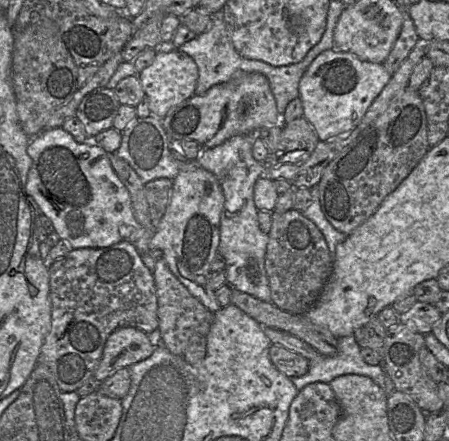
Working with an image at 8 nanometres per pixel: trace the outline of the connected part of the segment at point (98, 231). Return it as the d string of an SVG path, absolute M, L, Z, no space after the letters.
M62 127L45 129L37 136L30 138L31 139L27 147L27 154L32 159L32 165L28 172L25 190L26 193L35 200L41 213L43 213L51 220L54 227L54 231L58 234L60 239L67 241L72 246L72 248L78 249L105 248L121 241L127 241L133 244L143 236L143 227L136 221L133 214L129 191L121 182L114 169L112 168L109 153L107 153L101 146L97 145L95 141L93 141L93 143L88 144L78 143L75 141L74 137L69 132L65 131Z

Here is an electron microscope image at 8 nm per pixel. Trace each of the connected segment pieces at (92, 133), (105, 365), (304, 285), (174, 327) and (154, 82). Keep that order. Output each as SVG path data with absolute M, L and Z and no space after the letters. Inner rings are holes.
M96 88L86 94L75 116L83 124L87 138L94 138L100 132L113 128L113 121L120 105L114 89Z
M120 327L107 338L93 377L103 382L117 370L147 359L154 348L145 332L134 327Z
M301 211L272 212L272 225L265 255L271 300L278 308L305 315L317 302L332 272L332 258L324 235Z
M161 257L156 260L153 277L157 295L158 330L161 334L161 345L172 354L183 356L193 335L207 336L214 319L214 313L188 291Z
M180 50L157 52L151 65L138 73L151 115L163 119L168 112L195 94L198 67L193 58Z

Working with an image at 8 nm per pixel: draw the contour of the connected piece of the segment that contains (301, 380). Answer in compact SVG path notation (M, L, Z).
M354 334L337 338L338 352L334 356L318 355L309 360L309 370L301 377L289 377L297 389L316 383L330 383L335 378L358 374L371 378L380 387L385 387L385 372L380 365L368 365L361 356L361 347Z

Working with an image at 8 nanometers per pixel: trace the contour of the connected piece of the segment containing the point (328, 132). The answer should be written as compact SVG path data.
M334 49L323 51L300 79L303 116L313 126L320 141L346 135L360 123L391 77L383 63L362 61L352 53Z

